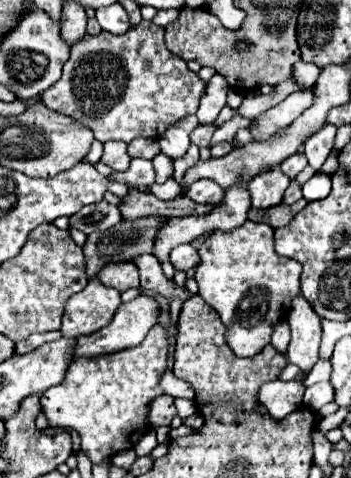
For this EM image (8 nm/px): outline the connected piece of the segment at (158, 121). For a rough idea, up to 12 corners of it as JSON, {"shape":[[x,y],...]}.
{"shape":[[142,20],[86,34],[42,102],[100,142],[160,138],[206,82]]}

